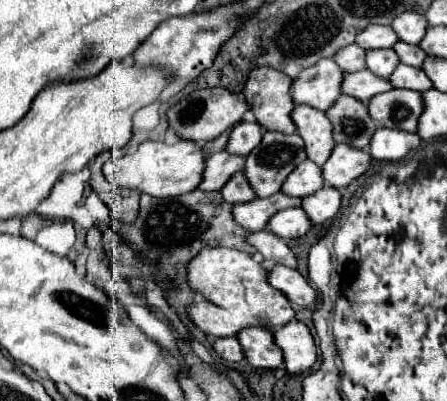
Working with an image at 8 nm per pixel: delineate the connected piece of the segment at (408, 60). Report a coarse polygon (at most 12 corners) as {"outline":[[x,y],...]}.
{"outline":[[394,45],[400,63],[420,67],[426,59],[418,45]]}

